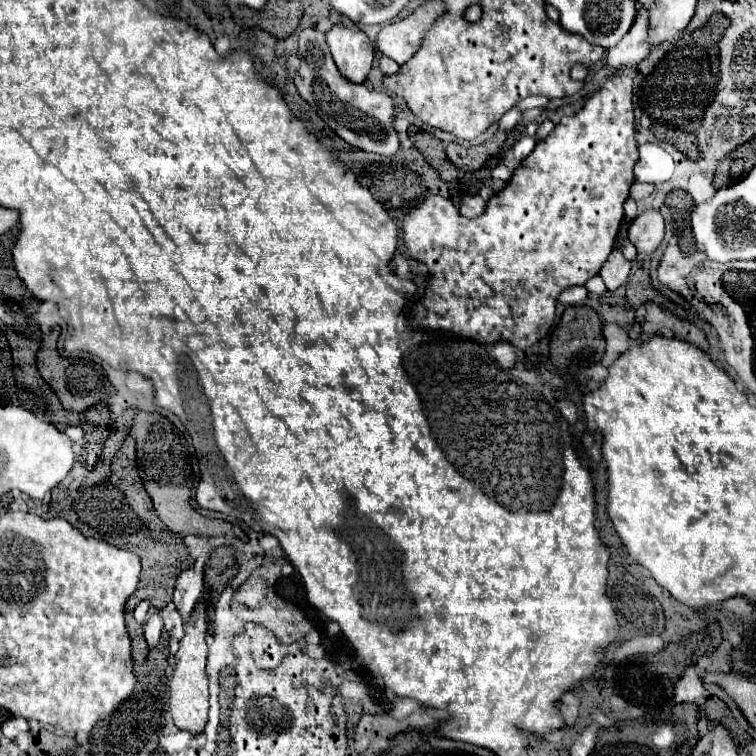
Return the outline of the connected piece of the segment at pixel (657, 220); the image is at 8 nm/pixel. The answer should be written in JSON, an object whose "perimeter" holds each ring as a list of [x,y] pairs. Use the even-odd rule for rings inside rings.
{"perimeter":[[[651,209],[641,213],[639,217],[635,217],[635,221],[629,227],[629,241],[637,247],[637,253],[643,255],[651,255],[665,233],[665,223],[659,211]]]}

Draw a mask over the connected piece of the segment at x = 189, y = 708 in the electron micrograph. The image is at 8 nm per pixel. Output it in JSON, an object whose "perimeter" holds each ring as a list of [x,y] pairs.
{"perimeter":[[[173,671],[171,715],[179,729],[199,735],[207,723],[209,691],[205,671]]]}

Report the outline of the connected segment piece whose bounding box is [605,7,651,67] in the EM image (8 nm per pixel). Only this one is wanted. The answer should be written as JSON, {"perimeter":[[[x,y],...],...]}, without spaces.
{"perimeter":[[[641,7],[639,17],[635,19],[631,31],[619,41],[619,45],[605,51],[605,63],[609,67],[631,67],[643,61],[651,51],[647,27],[649,27],[649,11]]]}

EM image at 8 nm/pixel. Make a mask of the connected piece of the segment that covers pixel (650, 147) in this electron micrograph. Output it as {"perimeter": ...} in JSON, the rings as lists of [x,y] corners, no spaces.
{"perimeter":[[[655,143],[639,145],[639,159],[635,163],[635,181],[665,183],[673,175],[671,155]]]}

